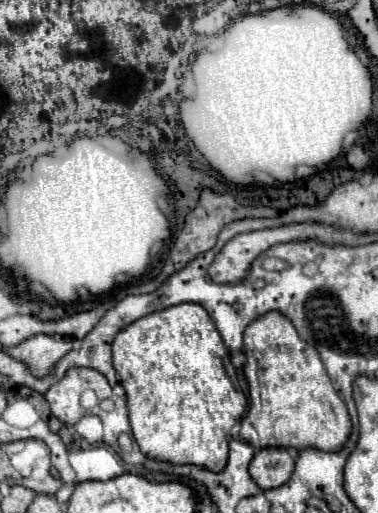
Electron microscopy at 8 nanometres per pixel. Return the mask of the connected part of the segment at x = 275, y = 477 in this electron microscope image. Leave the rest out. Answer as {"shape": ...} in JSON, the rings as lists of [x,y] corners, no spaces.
{"shape":[[[266,447],[254,453],[254,459],[248,467],[250,477],[262,489],[280,487],[294,471],[294,457],[284,447]]]}

